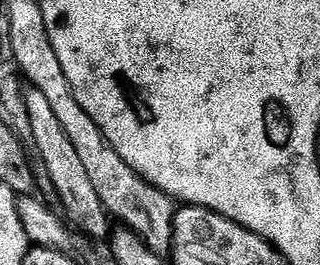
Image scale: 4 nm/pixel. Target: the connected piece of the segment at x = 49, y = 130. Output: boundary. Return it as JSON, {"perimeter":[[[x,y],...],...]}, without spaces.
{"perimeter":[[[30,87],[25,90],[28,103],[28,115],[32,119],[32,135],[34,136],[34,149],[39,153],[40,164],[46,168],[50,176],[50,189],[58,192],[58,201],[62,204],[61,212],[68,218],[69,224],[78,233],[90,237],[109,238],[112,233],[112,218],[106,212],[104,203],[100,203],[100,195],[92,188],[86,170],[78,153],[72,148],[72,142],[68,140],[64,127],[56,120],[56,114],[52,106],[48,104],[48,98]]]}

